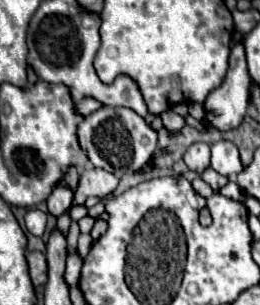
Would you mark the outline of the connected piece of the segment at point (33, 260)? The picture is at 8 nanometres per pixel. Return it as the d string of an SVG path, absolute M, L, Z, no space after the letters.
M31 251L27 253L27 263L29 263L29 275L35 287L45 285L47 281L47 261L41 251Z

